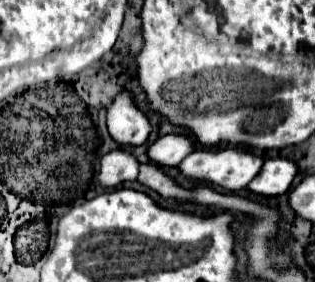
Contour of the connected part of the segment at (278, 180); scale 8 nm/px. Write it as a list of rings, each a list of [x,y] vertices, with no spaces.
[[[275,157],[275,159],[267,159],[259,171],[259,175],[249,183],[249,191],[259,193],[259,195],[281,195],[289,189],[291,181],[295,179],[299,167],[297,163],[283,159],[283,157]]]

